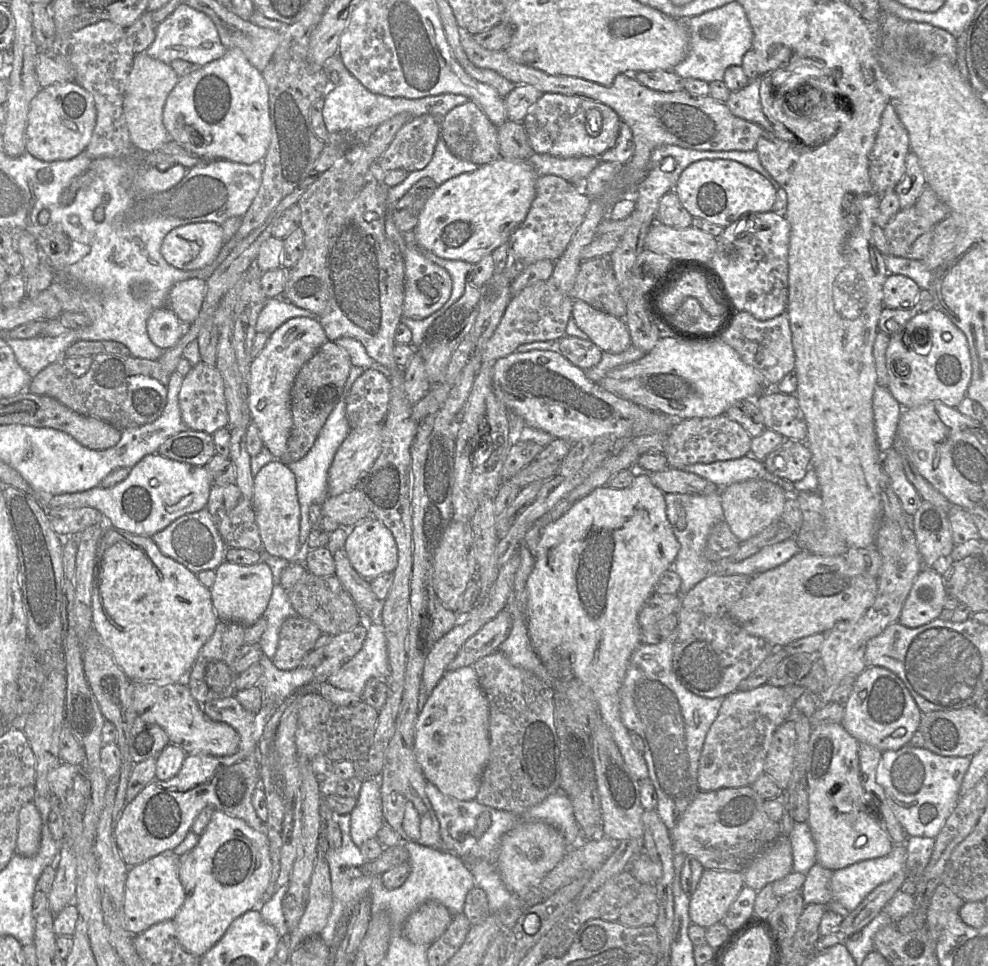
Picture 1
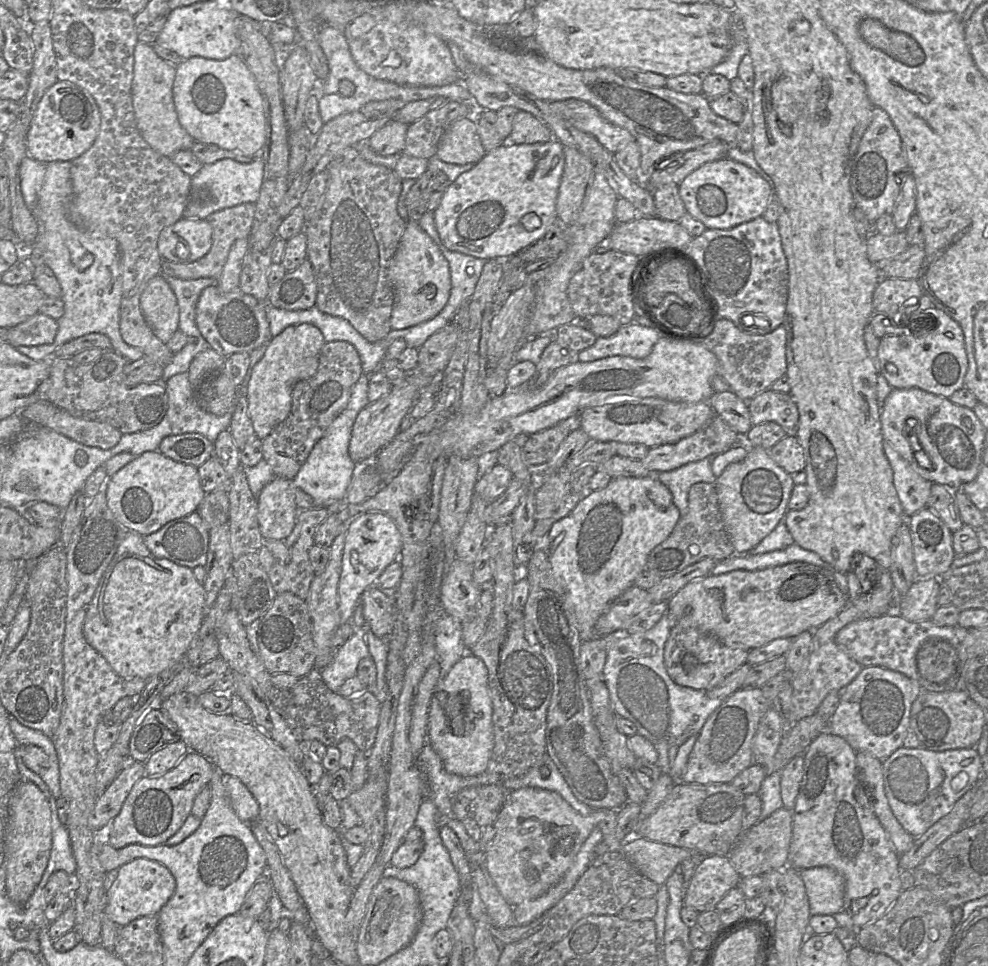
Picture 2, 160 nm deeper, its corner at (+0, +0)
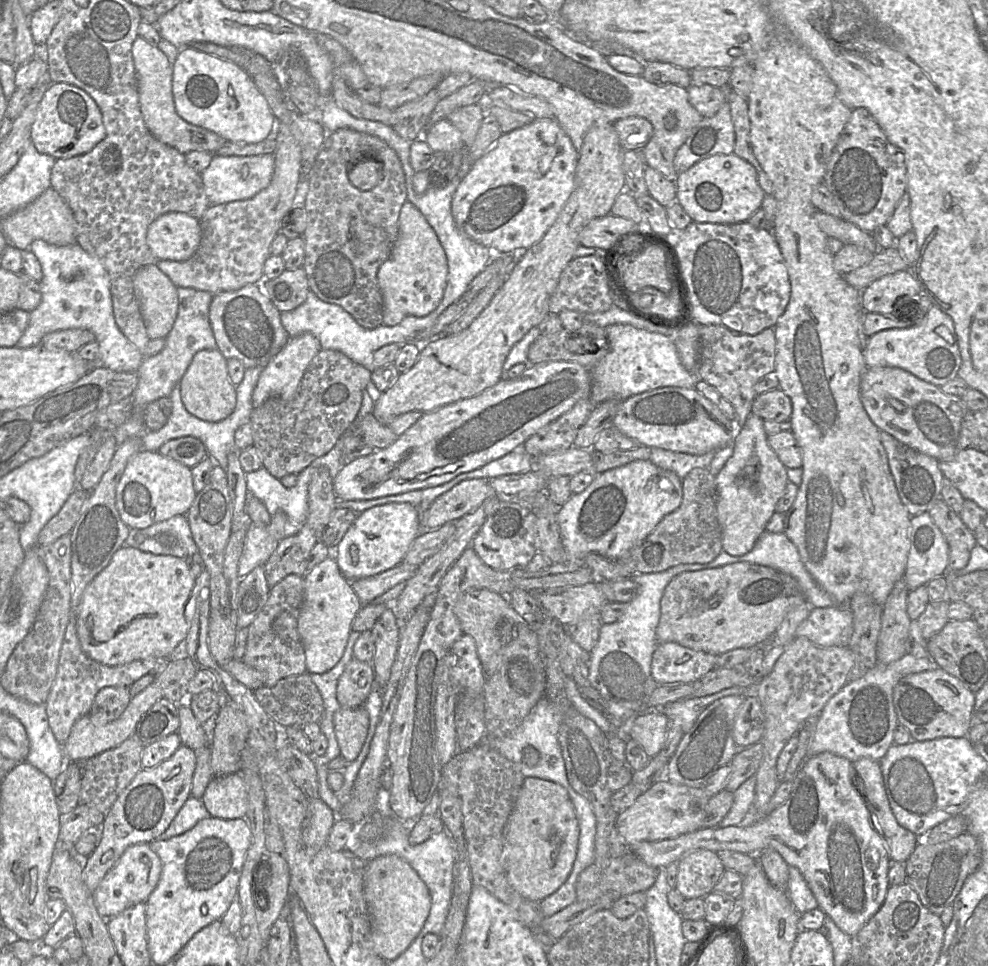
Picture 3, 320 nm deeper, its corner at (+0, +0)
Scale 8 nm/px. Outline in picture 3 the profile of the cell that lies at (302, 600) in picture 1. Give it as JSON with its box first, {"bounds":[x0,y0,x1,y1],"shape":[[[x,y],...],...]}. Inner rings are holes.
{"bounds":[263,523,318,586],"shape":[[[306,523],[296,535],[282,539],[263,565],[269,586],[274,586],[289,574],[304,577],[308,572],[310,552],[318,541],[318,535]]]}

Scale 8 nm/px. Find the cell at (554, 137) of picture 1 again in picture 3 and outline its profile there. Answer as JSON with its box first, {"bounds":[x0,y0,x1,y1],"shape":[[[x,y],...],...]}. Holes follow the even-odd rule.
{"bounds":[613,116,653,151],"shape":[[[631,116],[613,123],[624,151],[642,151],[653,135],[651,123],[639,116]]]}

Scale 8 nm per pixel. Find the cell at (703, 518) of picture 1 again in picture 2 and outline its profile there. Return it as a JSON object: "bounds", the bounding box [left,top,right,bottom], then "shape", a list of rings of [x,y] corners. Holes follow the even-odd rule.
{"bounds":[657,456,717,516],"shape":[[[709,456],[696,462],[687,463],[675,470],[657,474],[657,479],[671,492],[673,503],[679,510],[680,516],[687,511],[688,493],[692,485],[699,482],[715,485],[717,478],[711,468],[714,457],[716,456]]]}

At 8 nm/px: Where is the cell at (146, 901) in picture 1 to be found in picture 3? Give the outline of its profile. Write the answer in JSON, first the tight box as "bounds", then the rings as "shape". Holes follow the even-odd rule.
{"bounds":[92,843,161,919],"shape":[[[138,843],[128,847],[92,893],[98,913],[104,919],[109,919],[134,904],[145,903],[156,888],[161,872],[161,860],[149,844]]]}

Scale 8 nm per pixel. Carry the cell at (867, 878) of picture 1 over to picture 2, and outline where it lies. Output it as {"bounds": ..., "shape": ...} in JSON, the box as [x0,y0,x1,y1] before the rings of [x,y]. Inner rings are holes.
{"bounds":[798,869,845,916],"shape":[[[834,869],[798,870],[804,883],[811,916],[834,915],[844,909],[845,881]]]}

